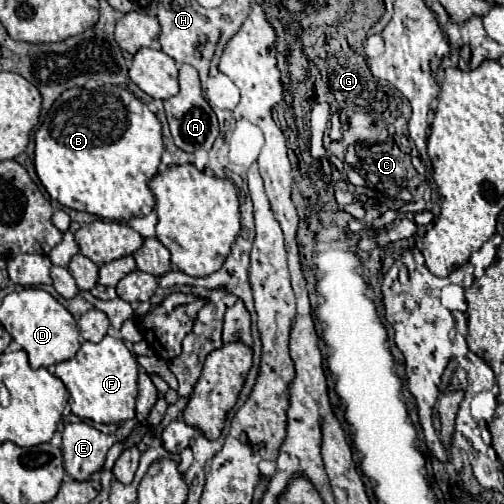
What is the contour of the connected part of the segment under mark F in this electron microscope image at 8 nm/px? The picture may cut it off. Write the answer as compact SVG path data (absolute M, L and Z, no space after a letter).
M105 336L101 342L83 342L75 358L57 364L57 376L67 386L71 398L71 412L79 418L87 418L103 424L121 424L135 418L137 398L137 358L123 340Z

